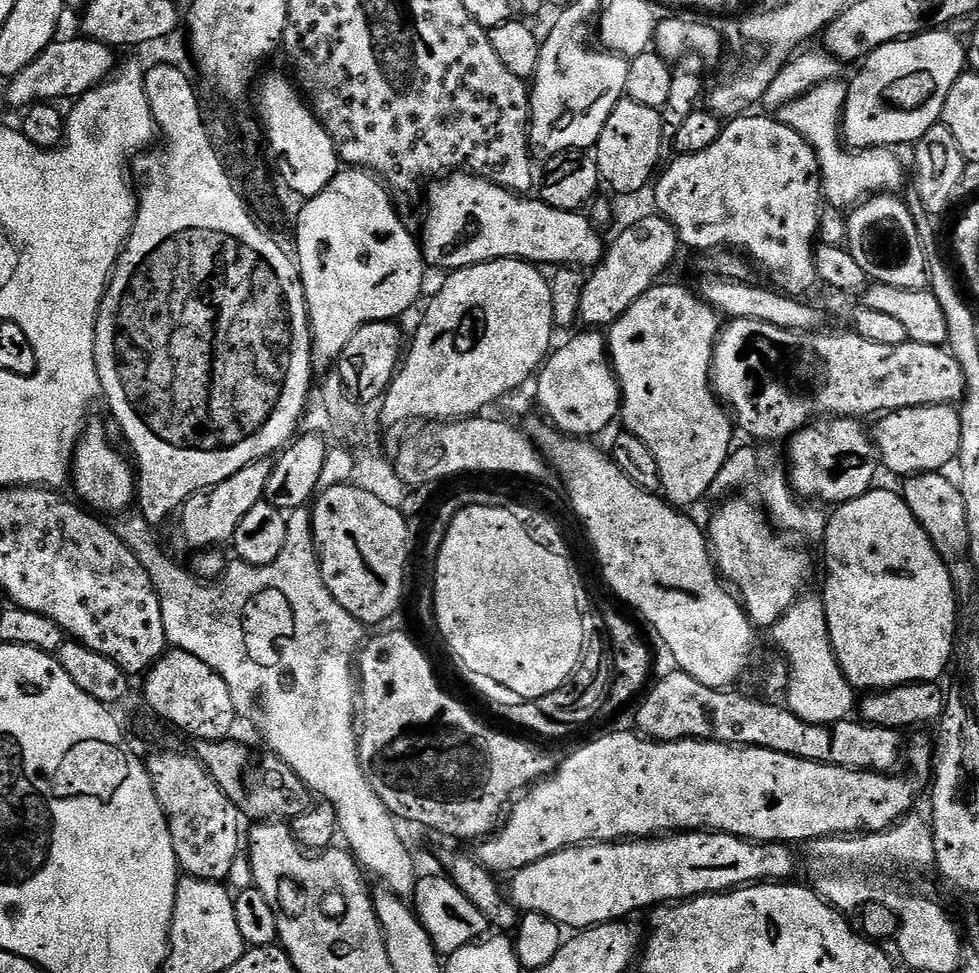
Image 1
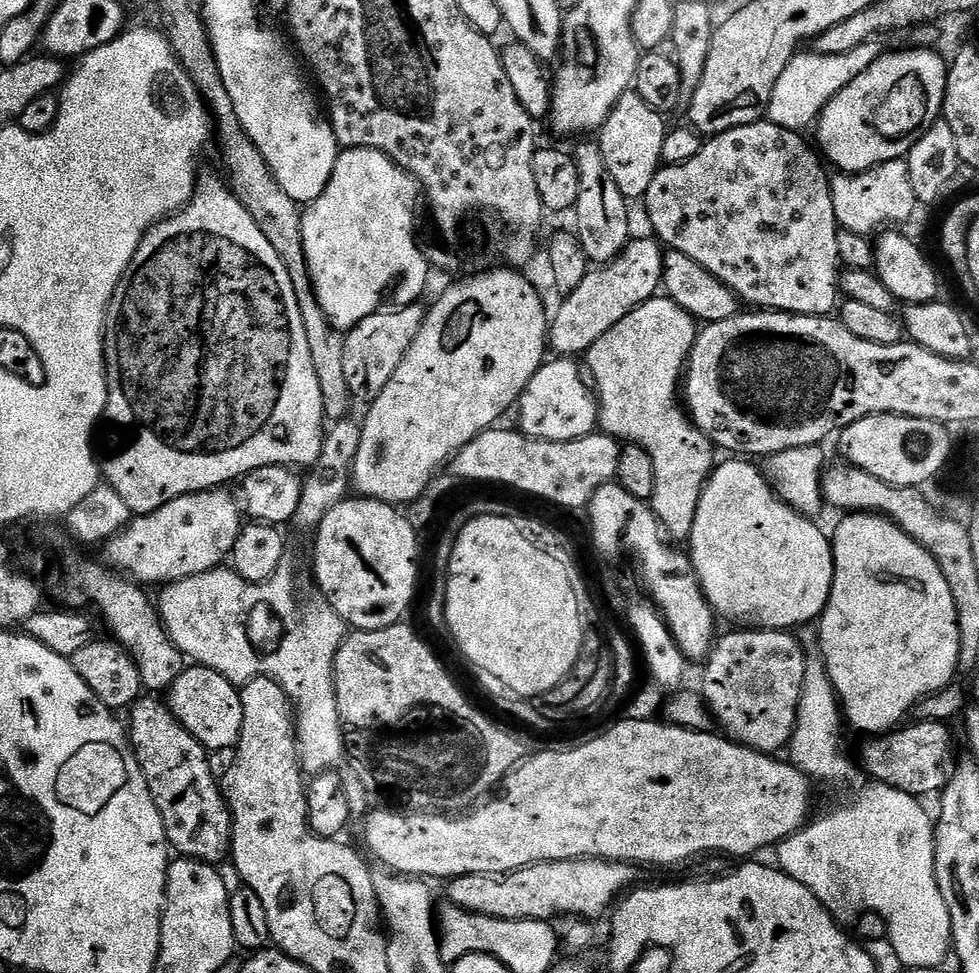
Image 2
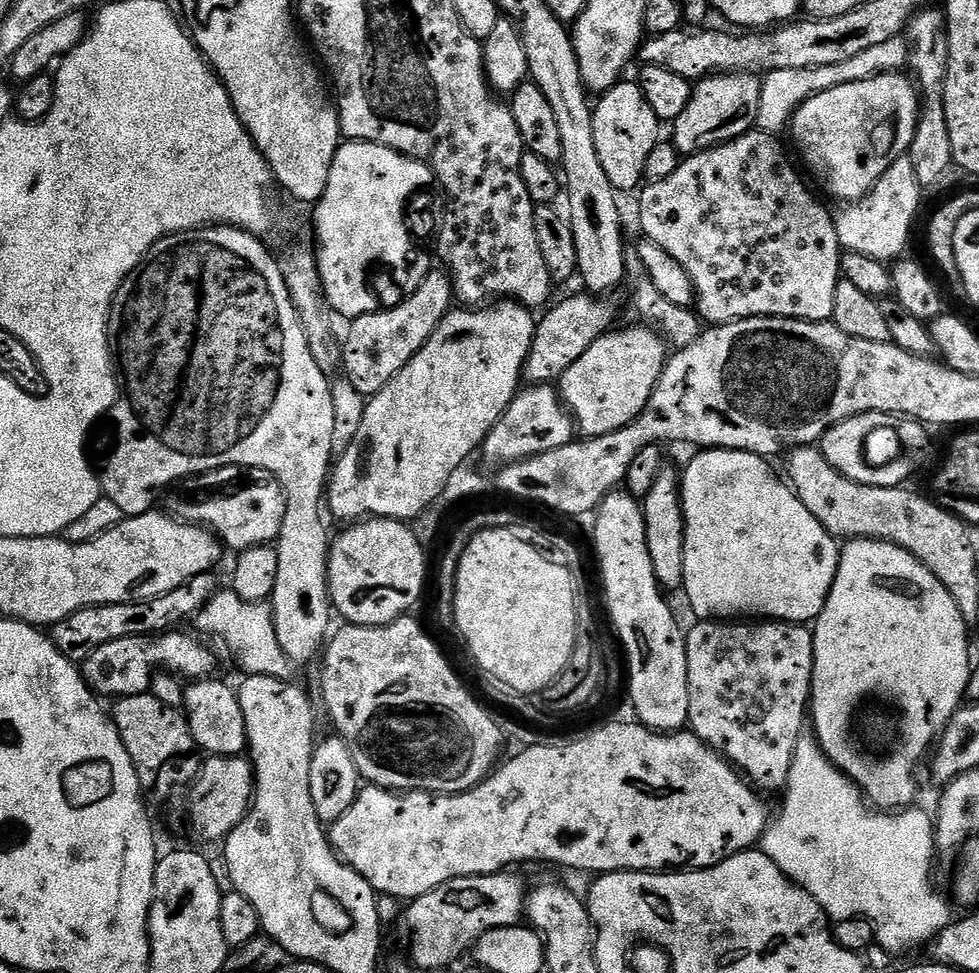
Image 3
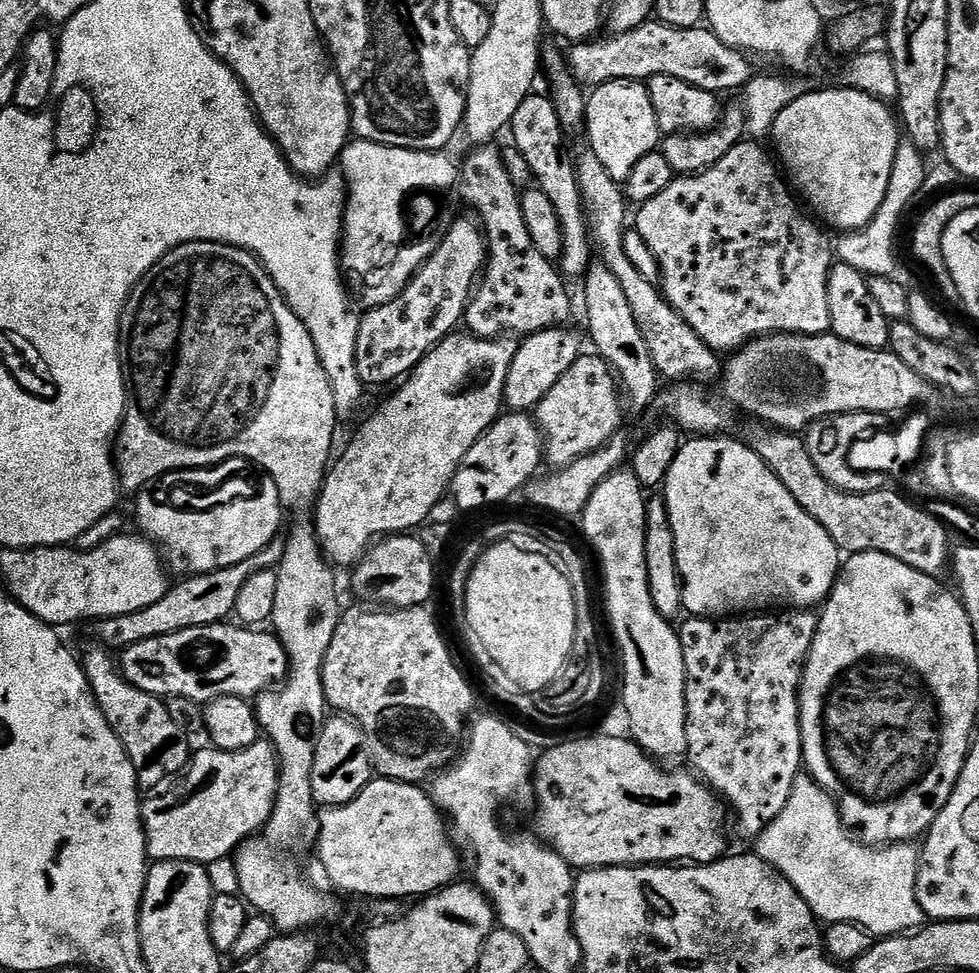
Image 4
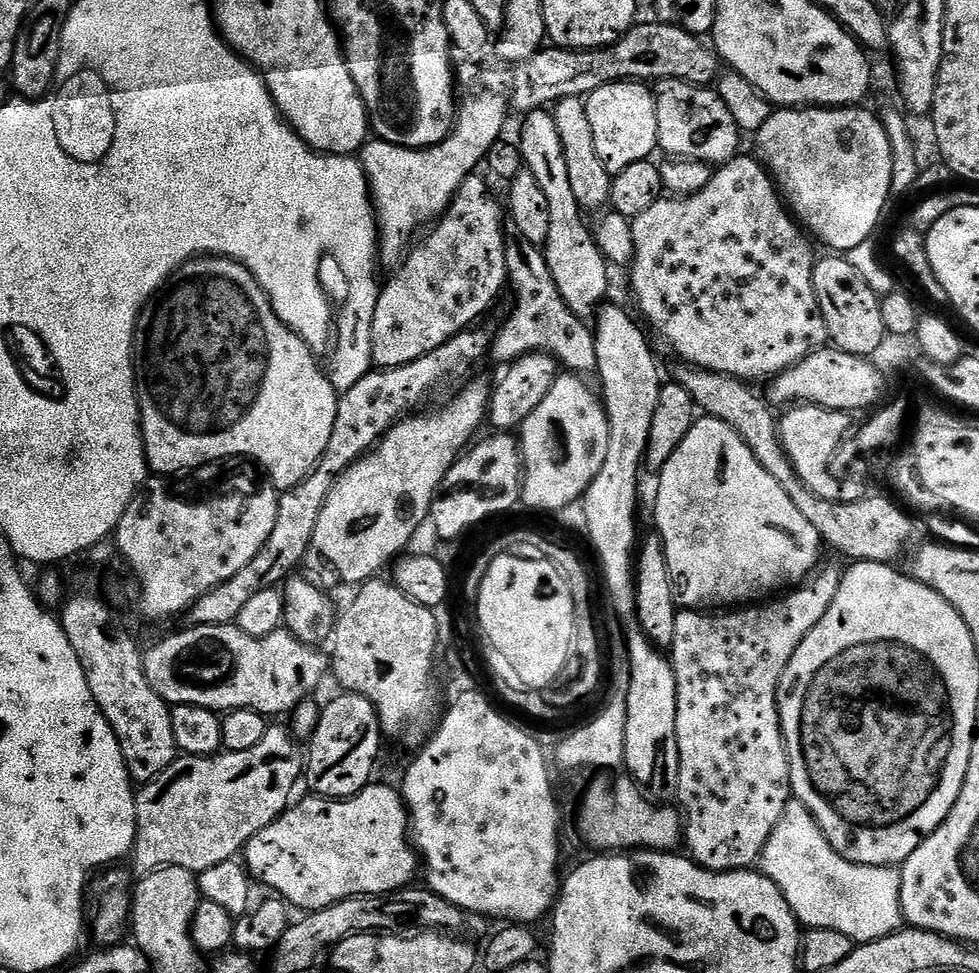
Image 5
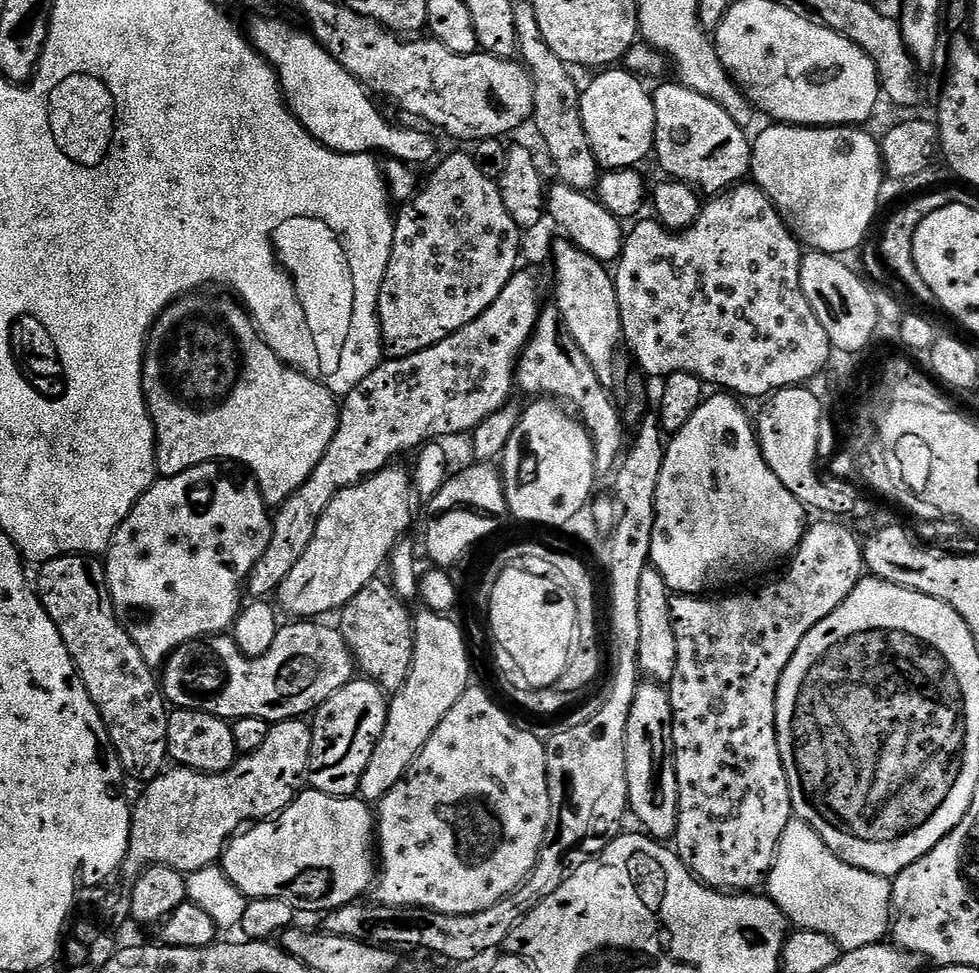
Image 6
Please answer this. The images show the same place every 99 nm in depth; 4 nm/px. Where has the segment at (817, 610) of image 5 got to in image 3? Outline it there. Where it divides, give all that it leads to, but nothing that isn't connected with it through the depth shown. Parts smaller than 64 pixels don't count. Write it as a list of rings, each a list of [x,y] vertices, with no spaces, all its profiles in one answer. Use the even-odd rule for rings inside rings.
[[[783,620],[696,622],[686,632],[686,666],[690,694],[687,727],[701,742],[735,765],[761,793],[779,793],[787,785],[788,771],[810,716],[814,670],[812,628],[786,624]]]

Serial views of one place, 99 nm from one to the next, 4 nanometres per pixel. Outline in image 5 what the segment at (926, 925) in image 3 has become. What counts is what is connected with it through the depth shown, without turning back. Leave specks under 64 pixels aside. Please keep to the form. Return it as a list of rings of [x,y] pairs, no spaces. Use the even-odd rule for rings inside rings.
[[[790,802],[786,806],[778,826],[774,826],[764,847],[762,871],[782,890],[796,919],[805,929],[829,928],[846,934],[854,942],[867,942],[889,936],[893,930],[901,927],[899,871],[892,866],[871,868],[869,864],[855,864],[845,856],[838,855],[805,804]]]

